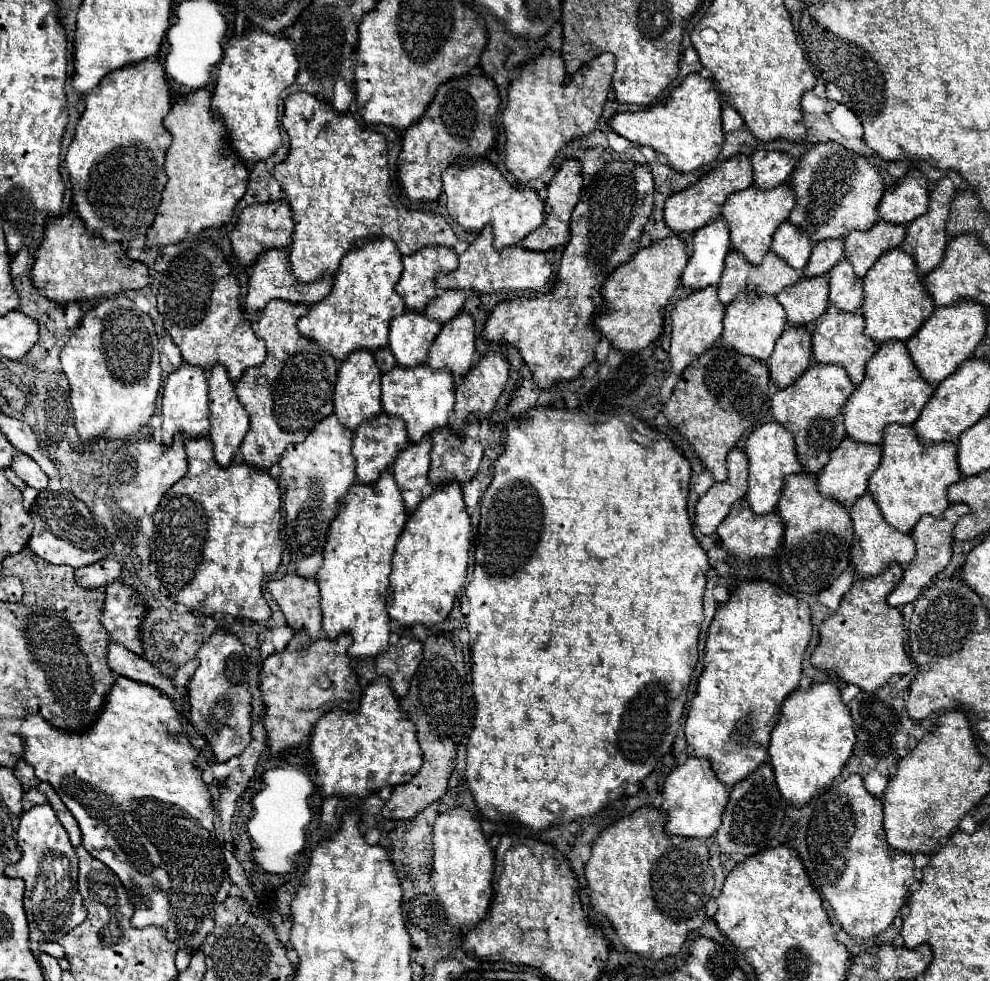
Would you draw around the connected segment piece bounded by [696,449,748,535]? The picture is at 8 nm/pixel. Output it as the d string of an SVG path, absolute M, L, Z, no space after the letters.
M740 449L728 453L728 479L714 483L696 503L696 525L704 535L716 533L734 501L748 491L748 457Z

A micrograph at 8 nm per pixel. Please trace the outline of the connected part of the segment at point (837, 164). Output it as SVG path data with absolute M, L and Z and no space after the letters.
M834 143L814 145L790 175L796 205L788 221L804 229L814 243L846 237L850 231L868 231L878 221L878 203L884 193L882 175L858 153Z

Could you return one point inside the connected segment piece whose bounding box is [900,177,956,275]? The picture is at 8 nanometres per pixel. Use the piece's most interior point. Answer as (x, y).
(926, 239)

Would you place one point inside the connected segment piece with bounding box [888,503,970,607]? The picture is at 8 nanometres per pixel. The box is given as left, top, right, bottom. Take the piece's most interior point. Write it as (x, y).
(933, 538)

